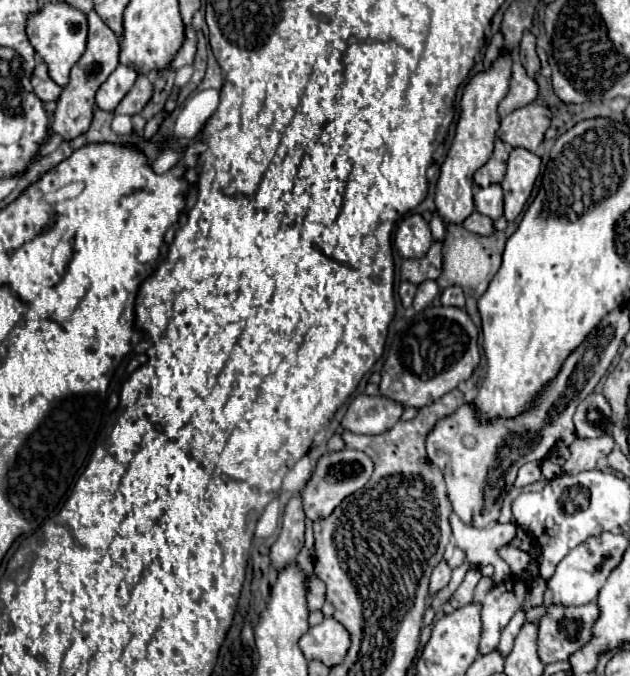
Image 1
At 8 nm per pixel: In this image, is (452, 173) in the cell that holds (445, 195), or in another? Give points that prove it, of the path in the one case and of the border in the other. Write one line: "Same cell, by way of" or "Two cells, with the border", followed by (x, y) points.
Same cell, by way of (454, 185)

